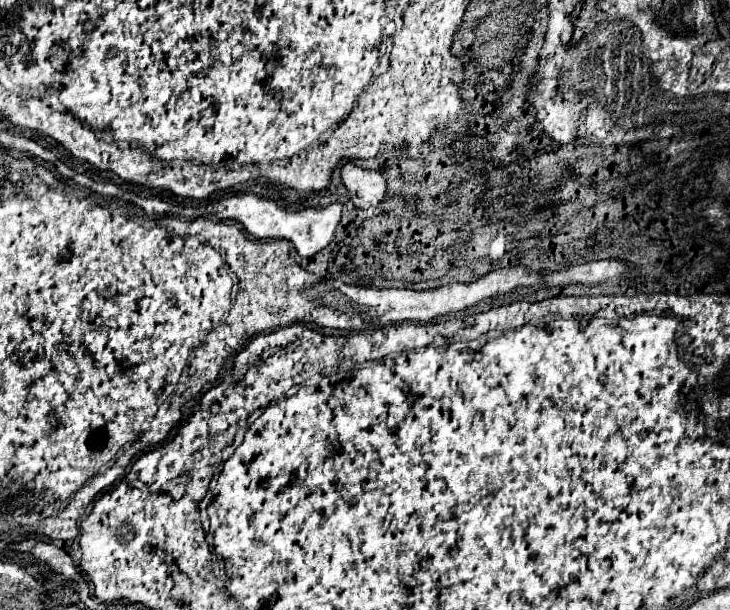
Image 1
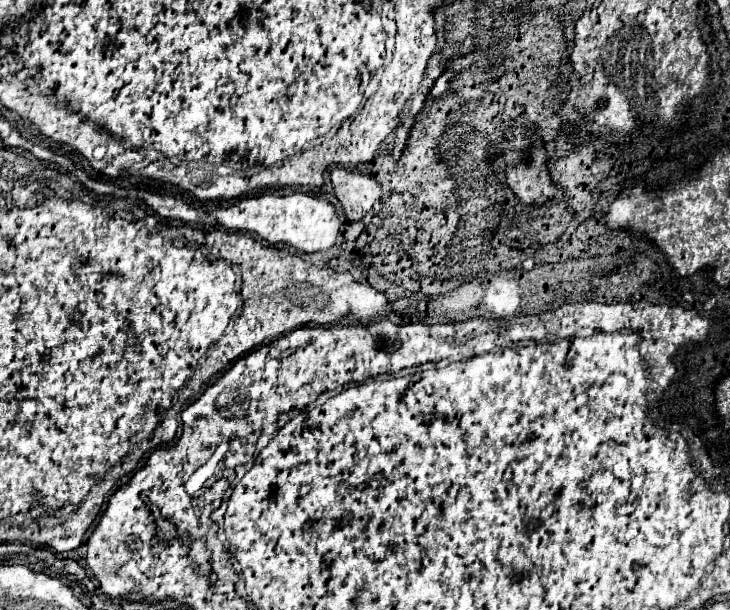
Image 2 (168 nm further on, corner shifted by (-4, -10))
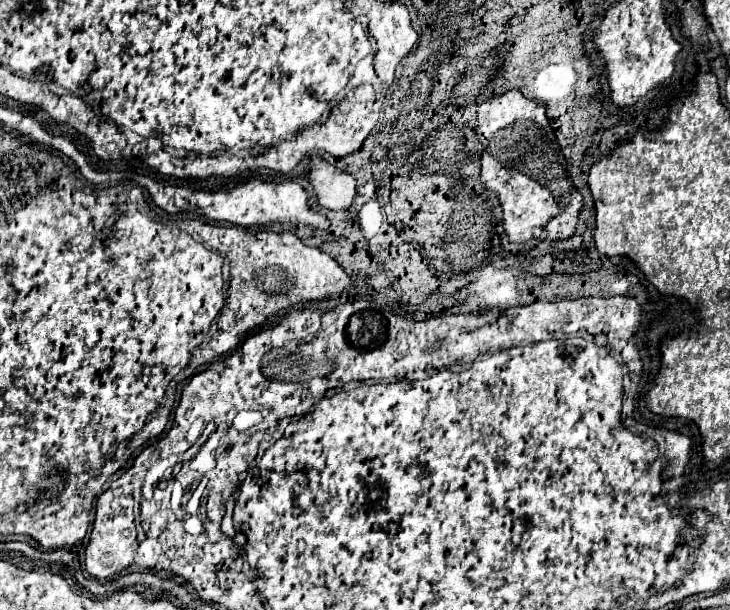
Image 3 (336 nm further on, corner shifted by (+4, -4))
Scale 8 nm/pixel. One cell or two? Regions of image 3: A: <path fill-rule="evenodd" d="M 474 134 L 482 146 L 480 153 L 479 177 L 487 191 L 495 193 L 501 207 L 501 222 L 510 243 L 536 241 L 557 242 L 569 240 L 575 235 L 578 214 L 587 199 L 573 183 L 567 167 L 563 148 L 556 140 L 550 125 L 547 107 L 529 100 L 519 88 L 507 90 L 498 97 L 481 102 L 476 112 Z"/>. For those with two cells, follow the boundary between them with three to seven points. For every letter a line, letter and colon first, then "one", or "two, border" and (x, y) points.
A: one

